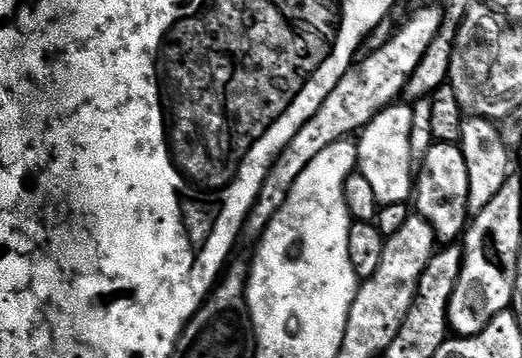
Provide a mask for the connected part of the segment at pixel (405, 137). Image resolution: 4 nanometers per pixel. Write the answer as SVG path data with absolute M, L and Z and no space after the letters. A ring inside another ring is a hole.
M413 106L383 108L360 131L356 139L358 148L357 170L362 173L369 185L375 201L382 207L406 203L416 191L416 166L412 161Z

